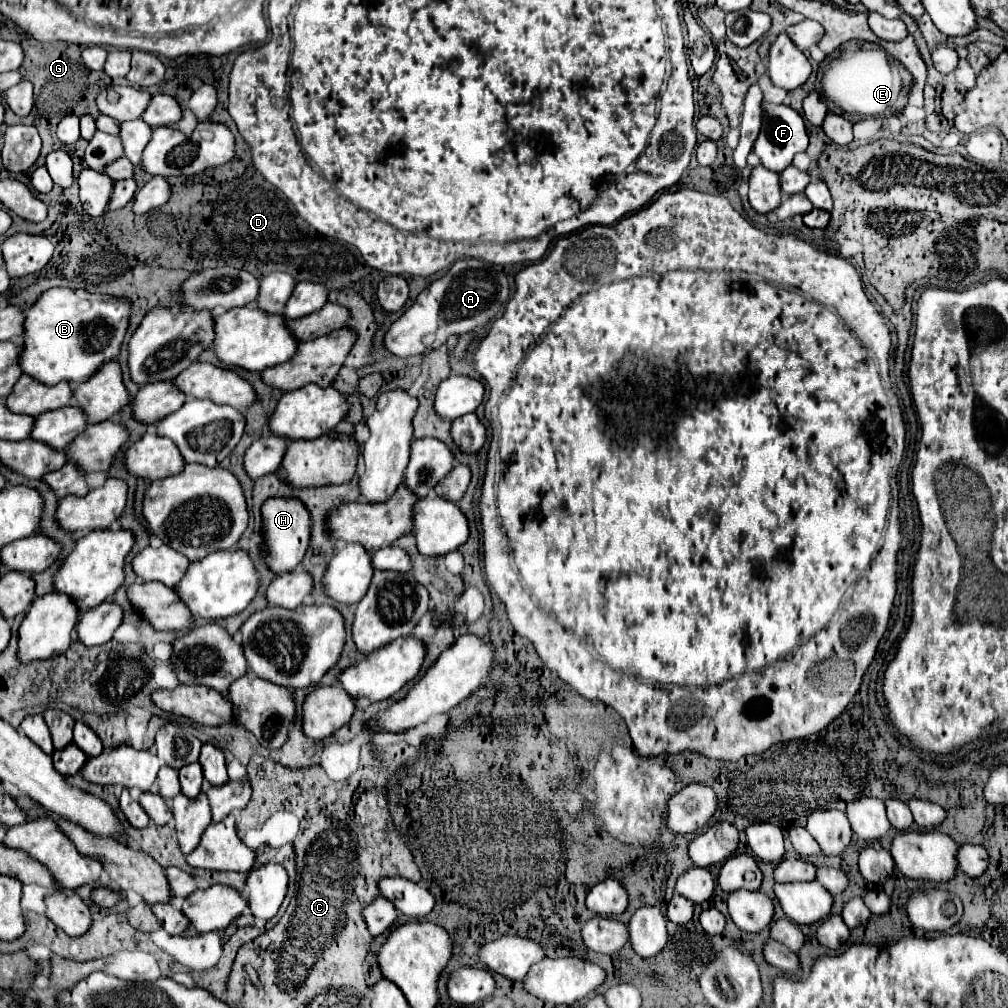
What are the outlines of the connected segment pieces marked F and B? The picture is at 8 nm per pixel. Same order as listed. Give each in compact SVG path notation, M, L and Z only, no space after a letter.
M767 101L761 103L761 109L763 109L763 125L761 125L761 133L755 141L753 151L757 153L757 157L761 159L761 163L767 169L783 171L785 167L791 165L795 153L805 151L807 145L809 145L809 137L807 137L807 131L805 131L803 117L787 105L775 105L775 103L767 103Z
M47 289L41 293L41 297L25 311L25 333L23 333L23 345L21 353L17 357L17 365L21 371L35 381L43 385L55 385L61 381L67 383L85 383L97 367L103 363L113 361L119 355L125 331L127 331L127 321L129 321L129 303L127 299L113 297L113 295L99 295L99 293L89 293L85 289Z

